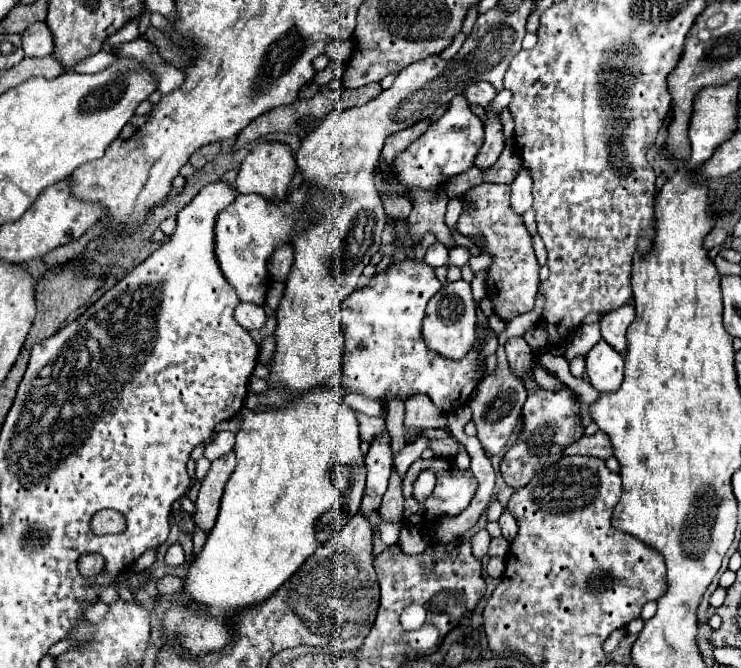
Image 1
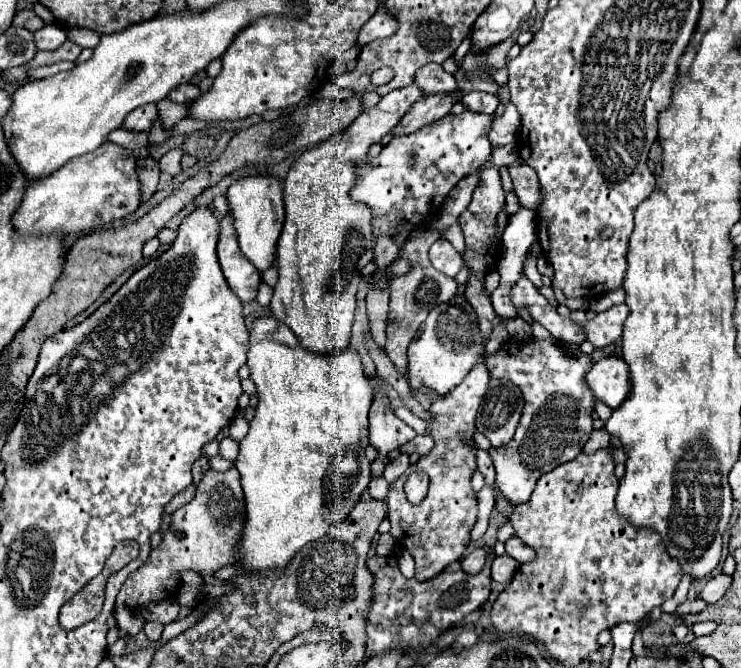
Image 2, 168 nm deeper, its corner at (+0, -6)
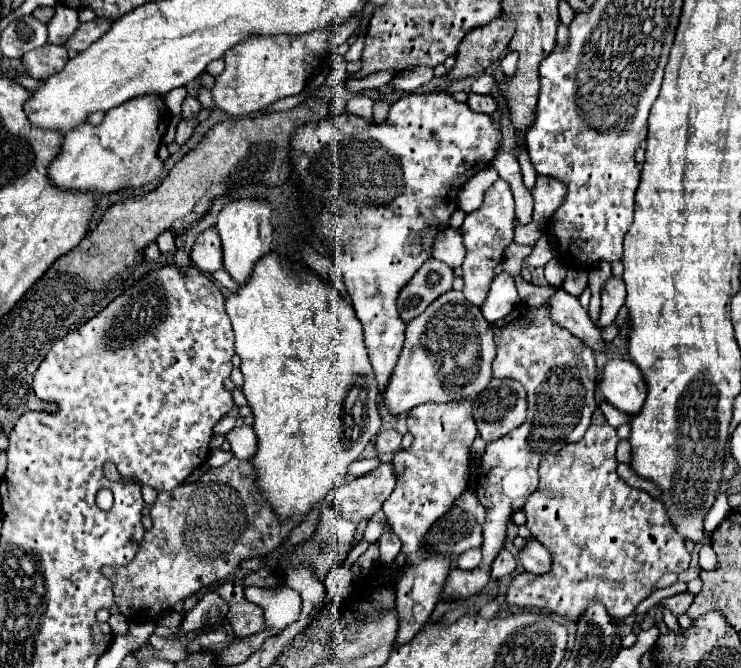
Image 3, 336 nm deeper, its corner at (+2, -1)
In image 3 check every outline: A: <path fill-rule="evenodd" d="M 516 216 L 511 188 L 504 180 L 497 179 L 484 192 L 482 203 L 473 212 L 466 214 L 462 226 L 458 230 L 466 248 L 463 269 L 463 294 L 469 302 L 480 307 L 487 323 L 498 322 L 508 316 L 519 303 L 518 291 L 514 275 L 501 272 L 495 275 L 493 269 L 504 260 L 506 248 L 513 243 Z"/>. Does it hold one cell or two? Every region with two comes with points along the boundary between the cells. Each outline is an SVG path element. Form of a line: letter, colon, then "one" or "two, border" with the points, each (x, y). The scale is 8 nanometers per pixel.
A: two, border (495, 275), (490, 283), (486, 298), (480, 307)

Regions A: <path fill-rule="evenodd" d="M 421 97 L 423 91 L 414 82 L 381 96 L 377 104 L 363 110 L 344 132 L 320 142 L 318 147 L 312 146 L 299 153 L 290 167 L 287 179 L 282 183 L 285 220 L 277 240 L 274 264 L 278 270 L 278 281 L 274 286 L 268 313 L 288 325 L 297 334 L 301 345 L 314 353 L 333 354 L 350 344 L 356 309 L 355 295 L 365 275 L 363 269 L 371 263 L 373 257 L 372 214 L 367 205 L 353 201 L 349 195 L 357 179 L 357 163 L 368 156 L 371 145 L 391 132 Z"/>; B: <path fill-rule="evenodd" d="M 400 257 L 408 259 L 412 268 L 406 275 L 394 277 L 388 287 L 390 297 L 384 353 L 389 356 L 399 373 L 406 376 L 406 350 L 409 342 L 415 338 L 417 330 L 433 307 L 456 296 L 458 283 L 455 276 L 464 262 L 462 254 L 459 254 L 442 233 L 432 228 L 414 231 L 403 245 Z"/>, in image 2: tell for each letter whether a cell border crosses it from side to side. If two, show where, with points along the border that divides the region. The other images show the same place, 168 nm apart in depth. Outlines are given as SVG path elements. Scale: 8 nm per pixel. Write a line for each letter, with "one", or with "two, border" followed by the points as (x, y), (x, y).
A: one
B: two, border (441, 233), (428, 248), (427, 255), (430, 263), (438, 271), (454, 278)

